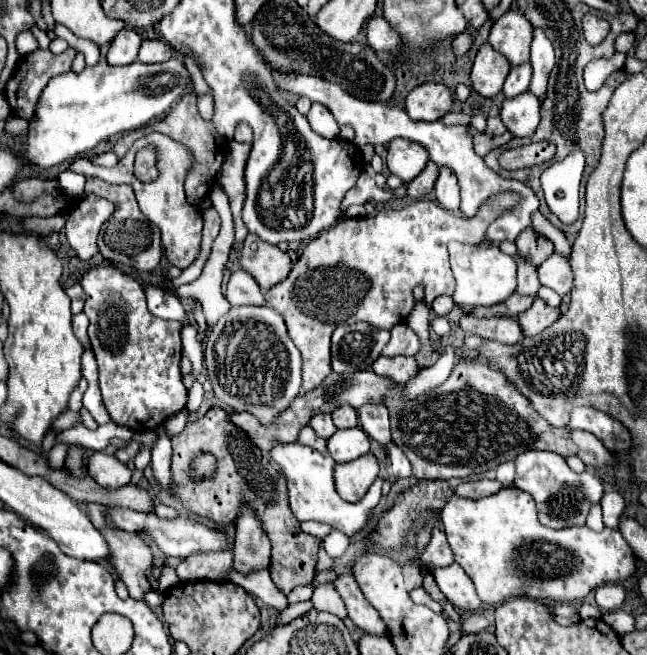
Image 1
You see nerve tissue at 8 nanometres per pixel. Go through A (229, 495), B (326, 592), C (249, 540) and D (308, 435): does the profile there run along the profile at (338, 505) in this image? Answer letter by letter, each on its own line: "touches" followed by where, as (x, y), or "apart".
A: touches (286, 487)
B: apart
C: apart
D: touches (311, 447)

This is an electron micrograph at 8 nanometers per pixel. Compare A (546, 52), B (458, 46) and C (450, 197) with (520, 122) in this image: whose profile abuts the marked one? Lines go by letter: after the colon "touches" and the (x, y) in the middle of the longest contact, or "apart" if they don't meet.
A: touches (534, 95)
B: apart
C: apart

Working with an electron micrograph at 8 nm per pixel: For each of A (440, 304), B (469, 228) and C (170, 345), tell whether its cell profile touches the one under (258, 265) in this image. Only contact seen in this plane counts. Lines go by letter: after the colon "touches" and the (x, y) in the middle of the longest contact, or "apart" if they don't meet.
A: apart
B: touches (280, 281)
C: apart

